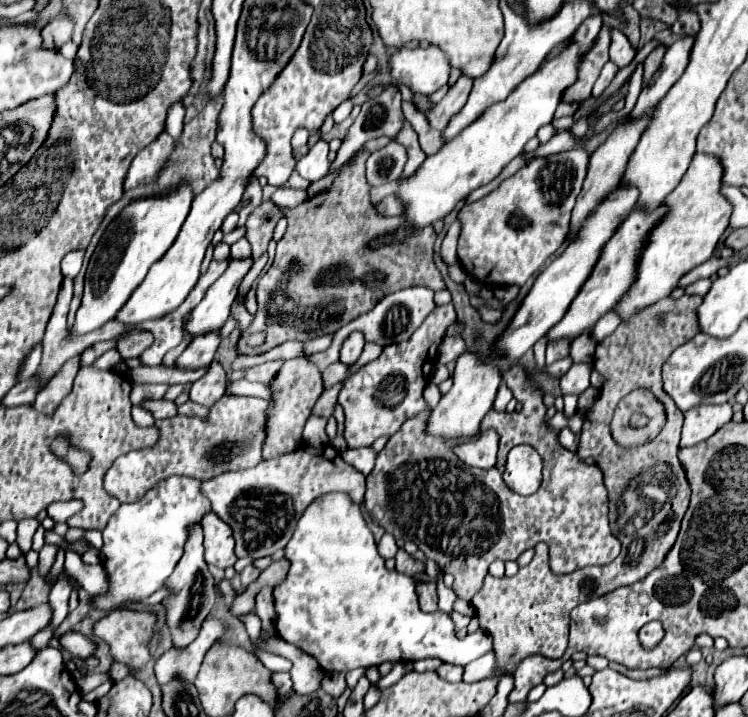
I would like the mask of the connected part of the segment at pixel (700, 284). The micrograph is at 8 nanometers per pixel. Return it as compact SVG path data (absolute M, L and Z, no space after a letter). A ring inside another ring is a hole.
M704 278L704 280L698 280L698 282L694 282L694 284L690 284L684 292L686 294L698 294L698 296L706 296L706 292L710 290L710 280L708 278Z

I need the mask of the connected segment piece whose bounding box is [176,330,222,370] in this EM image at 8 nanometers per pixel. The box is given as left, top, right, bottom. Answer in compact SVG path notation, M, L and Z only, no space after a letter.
M220 330L206 332L202 336L196 336L190 346L182 352L182 356L176 360L176 366L182 370L196 370L214 360L214 354L222 342Z

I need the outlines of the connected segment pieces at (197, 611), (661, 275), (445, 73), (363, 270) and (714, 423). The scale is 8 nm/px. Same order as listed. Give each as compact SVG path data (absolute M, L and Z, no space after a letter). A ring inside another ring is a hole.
M201 524L190 526L188 540L184 546L184 556L178 562L172 576L166 580L164 588L170 590L170 596L162 600L162 606L166 608L166 626L172 634L174 648L186 648L190 642L196 640L202 622L212 612L212 606L216 602L214 594L214 578L208 572L208 564L204 560L204 534Z
M696 154L692 158L692 164L684 174L682 182L668 194L664 202L672 210L660 222L662 226L656 226L656 230L652 230L650 242L638 266L636 282L616 304L616 312L622 320L628 320L640 310L670 296L680 276L684 276L686 272L690 272L692 268L696 268L712 256L716 242L724 234L732 214L732 204L722 194L722 174L724 168L718 158L712 158L712 154Z
M438 46L428 48L400 48L392 58L392 78L408 86L412 92L430 96L440 90L450 76L448 56Z
M362 150L348 166L340 170L340 174L334 178L330 188L324 192L308 198L294 210L286 214L288 228L284 236L278 242L276 258L268 272L258 280L256 296L258 296L258 312L254 316L254 322L250 328L246 328L246 334L250 332L264 332L266 342L262 348L242 348L242 354L260 354L268 352L270 348L286 342L286 340L298 340L306 342L316 336L334 334L340 326L348 324L356 316L372 310L376 302L380 302L386 294L392 294L402 288L412 286L424 286L430 290L442 290L444 282L442 276L432 260L432 246L436 240L436 232L432 226L424 226L422 230L416 228L404 242L390 242L384 246L368 246L368 242L376 236L384 236L386 232L396 230L398 226L404 226L404 218L386 218L382 214L376 214L374 208L368 204L368 184L364 178L364 162L370 156L370 152Z
M730 402L724 404L700 404L684 412L680 448L696 446L716 434L726 422L732 420Z

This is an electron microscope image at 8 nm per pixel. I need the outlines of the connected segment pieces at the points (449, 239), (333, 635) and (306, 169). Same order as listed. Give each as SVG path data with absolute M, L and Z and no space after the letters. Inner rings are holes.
M454 220L452 226L448 228L444 240L442 240L442 248L440 248L440 256L442 260L450 266L450 264L456 264L458 262L458 256L456 256L456 242L458 242L458 236L460 236L460 222Z
M328 494L328 498L318 498L316 502L312 502L312 506L308 506L308 510L304 512L304 516L300 518L296 532L292 536L292 540L286 546L286 558L290 560L290 570L286 580L274 588L274 610L276 610L276 634L280 638L284 638L286 642L298 646L302 652L310 654L312 658L318 660L320 668L324 672L350 672L354 668L366 668L366 666L380 666L382 662L416 662L422 658L438 658L442 662L450 662L450 664L458 664L458 666L466 666L468 662L484 656L488 650L492 650L492 636L484 630L476 630L472 634L468 634L466 638L458 640L456 632L454 632L454 622L446 612L432 612L426 614L418 608L416 602L416 592L414 586L416 582L410 576L400 576L398 572L388 572L384 566L384 560L380 558L378 550L376 550L376 542L372 532L368 530L362 514L360 514L360 506L352 506L352 502L348 502L346 494Z
M318 140L310 152L298 160L296 164L296 170L302 178L310 180L310 182L316 182L320 178L324 178L328 174L328 168L330 168L330 160L328 160L328 144L324 140Z

